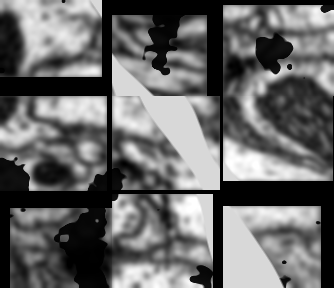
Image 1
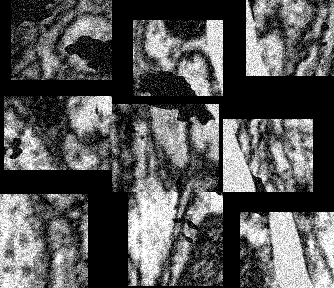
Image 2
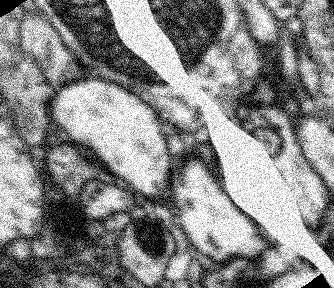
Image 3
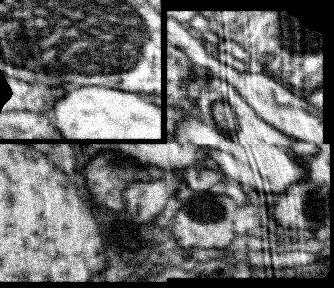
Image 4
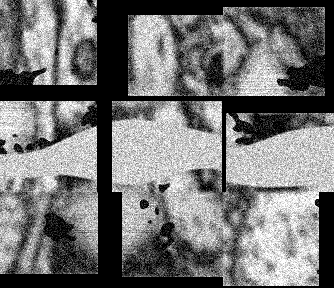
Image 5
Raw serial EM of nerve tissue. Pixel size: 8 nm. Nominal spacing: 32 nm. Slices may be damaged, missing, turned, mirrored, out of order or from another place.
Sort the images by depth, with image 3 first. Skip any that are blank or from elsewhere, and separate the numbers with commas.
3, 4, 5, 2, 1

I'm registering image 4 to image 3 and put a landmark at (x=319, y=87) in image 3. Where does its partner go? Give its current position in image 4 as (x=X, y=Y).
(x=244, y=51)

